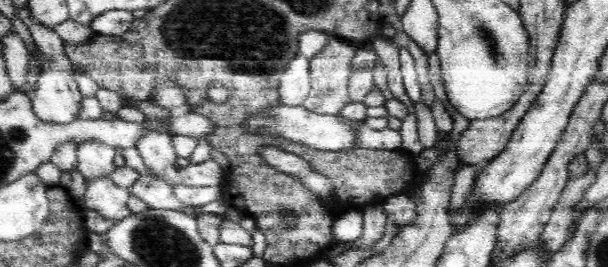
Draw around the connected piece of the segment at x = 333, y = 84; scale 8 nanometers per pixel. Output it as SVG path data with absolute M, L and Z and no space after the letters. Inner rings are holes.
M328 36L325 47L310 59L310 92L307 100L302 104L308 111L319 114L339 114L349 98L349 71L351 71L351 59L355 57L358 47L345 40L345 37Z

